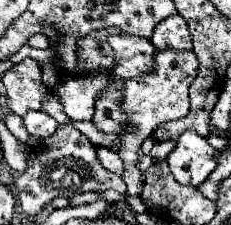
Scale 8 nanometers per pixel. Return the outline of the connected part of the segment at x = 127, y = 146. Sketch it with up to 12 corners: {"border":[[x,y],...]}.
{"border":[[130,79],[120,137],[128,195],[142,191],[138,149],[150,133],[188,115],[190,79]]}

